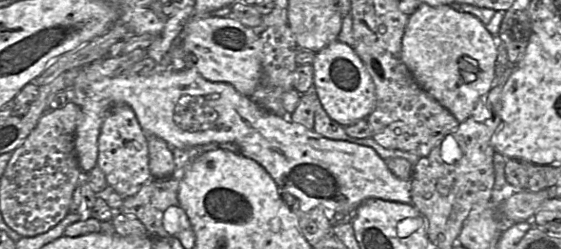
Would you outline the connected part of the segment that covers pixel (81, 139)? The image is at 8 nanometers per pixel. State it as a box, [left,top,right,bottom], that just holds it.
[75,65,411,212]

